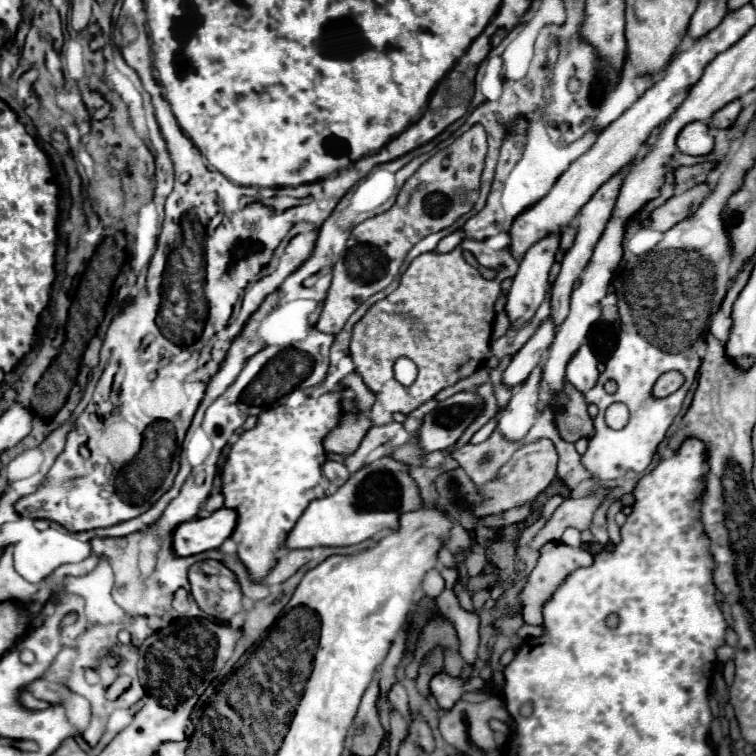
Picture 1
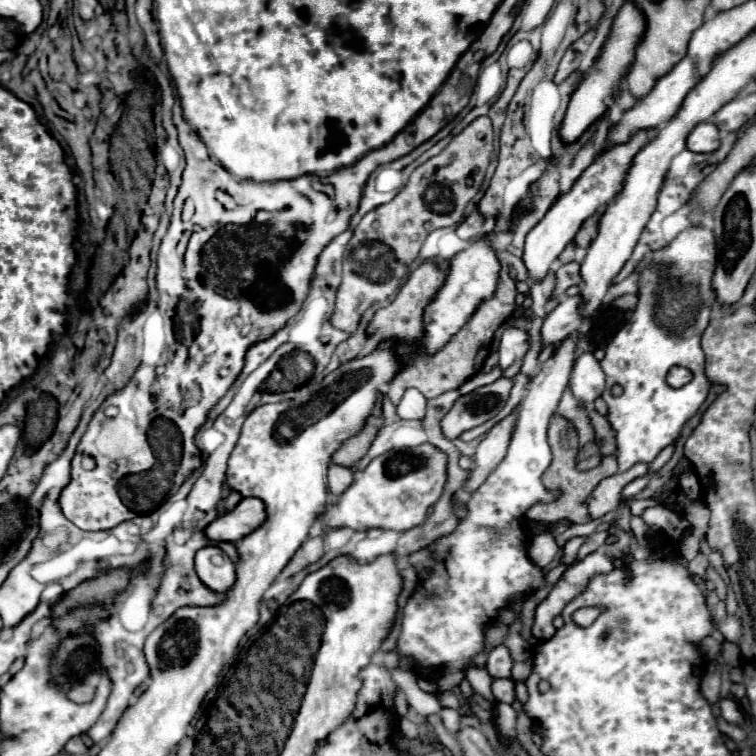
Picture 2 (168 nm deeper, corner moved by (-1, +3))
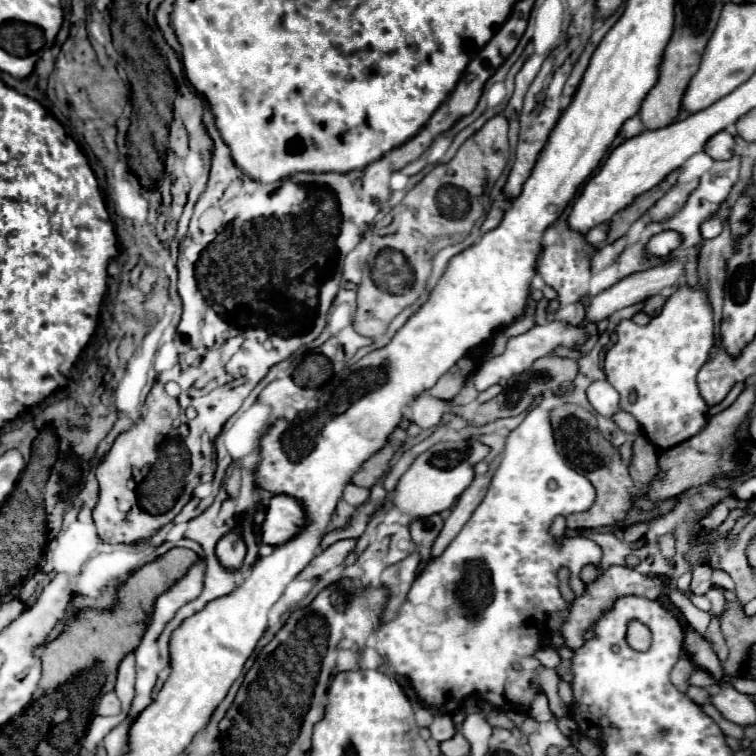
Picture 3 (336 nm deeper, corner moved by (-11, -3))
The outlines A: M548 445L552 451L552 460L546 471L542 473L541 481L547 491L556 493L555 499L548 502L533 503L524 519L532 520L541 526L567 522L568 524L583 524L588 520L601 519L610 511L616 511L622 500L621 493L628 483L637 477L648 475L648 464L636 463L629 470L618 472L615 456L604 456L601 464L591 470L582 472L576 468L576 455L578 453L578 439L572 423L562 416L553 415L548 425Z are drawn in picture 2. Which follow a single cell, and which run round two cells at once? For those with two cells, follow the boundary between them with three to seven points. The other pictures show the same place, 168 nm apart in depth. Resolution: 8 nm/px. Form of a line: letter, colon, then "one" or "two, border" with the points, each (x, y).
A: two, border (617, 471), (615, 474), (606, 476), (584, 500), (588, 519)

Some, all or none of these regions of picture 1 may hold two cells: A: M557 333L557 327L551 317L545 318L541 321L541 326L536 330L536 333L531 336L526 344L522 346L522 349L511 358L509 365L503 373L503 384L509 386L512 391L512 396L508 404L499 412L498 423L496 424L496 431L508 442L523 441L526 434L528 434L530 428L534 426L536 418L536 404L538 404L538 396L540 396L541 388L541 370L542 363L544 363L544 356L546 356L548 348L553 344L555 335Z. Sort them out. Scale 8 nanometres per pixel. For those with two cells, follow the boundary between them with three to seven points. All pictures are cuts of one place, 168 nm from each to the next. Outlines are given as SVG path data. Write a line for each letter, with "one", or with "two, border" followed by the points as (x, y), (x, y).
A: two, border (541, 364), (526, 377), (513, 389)

